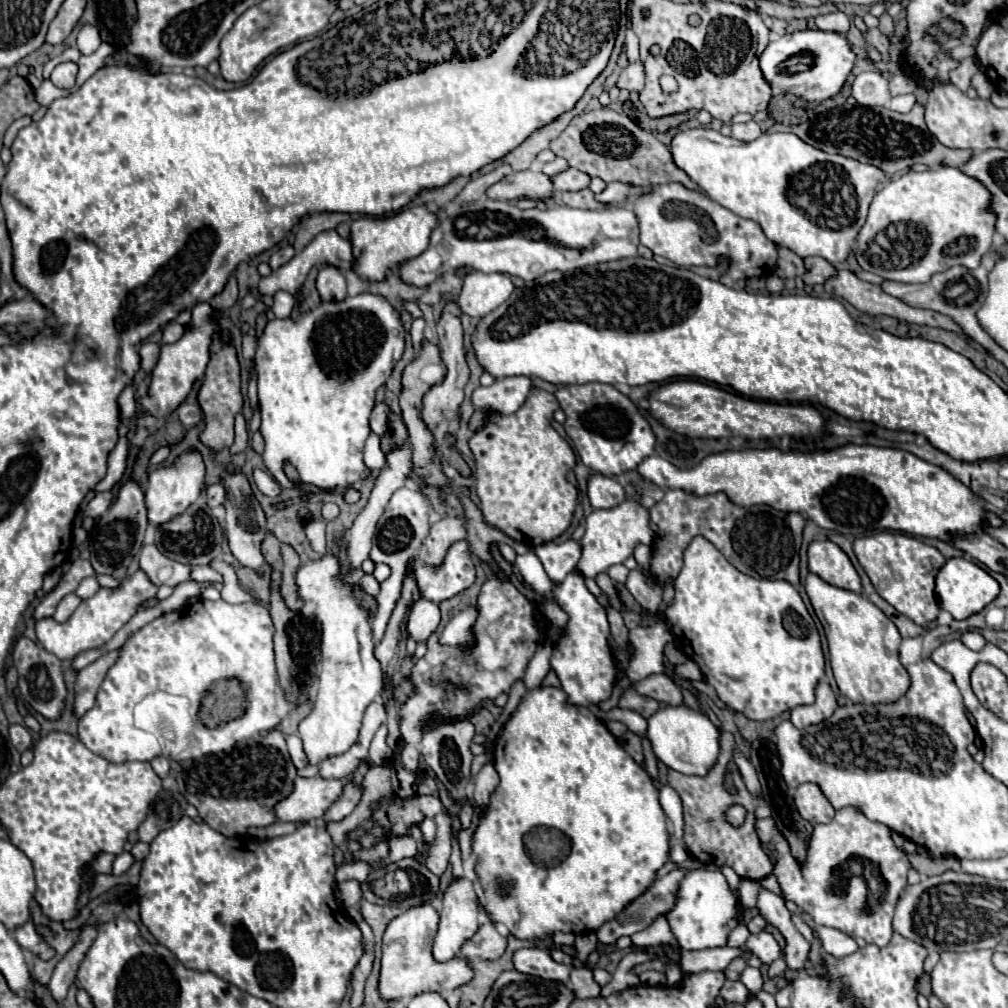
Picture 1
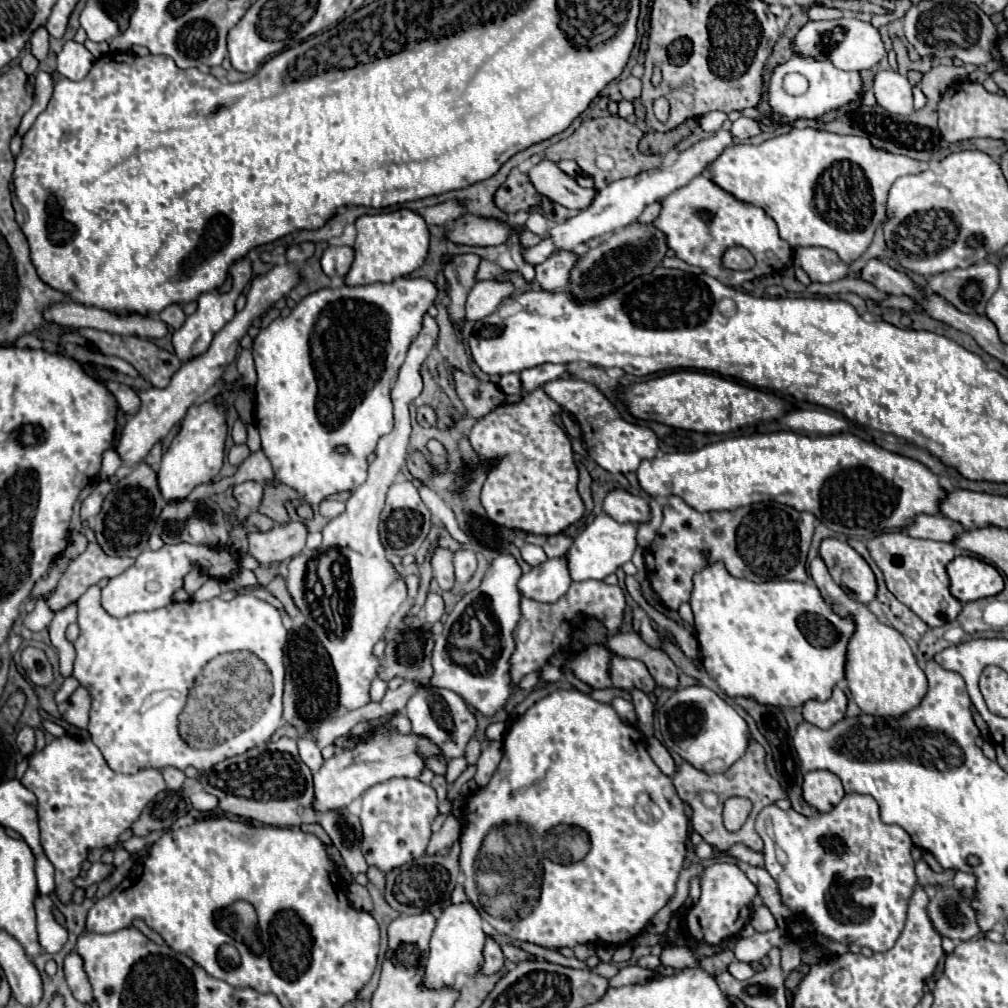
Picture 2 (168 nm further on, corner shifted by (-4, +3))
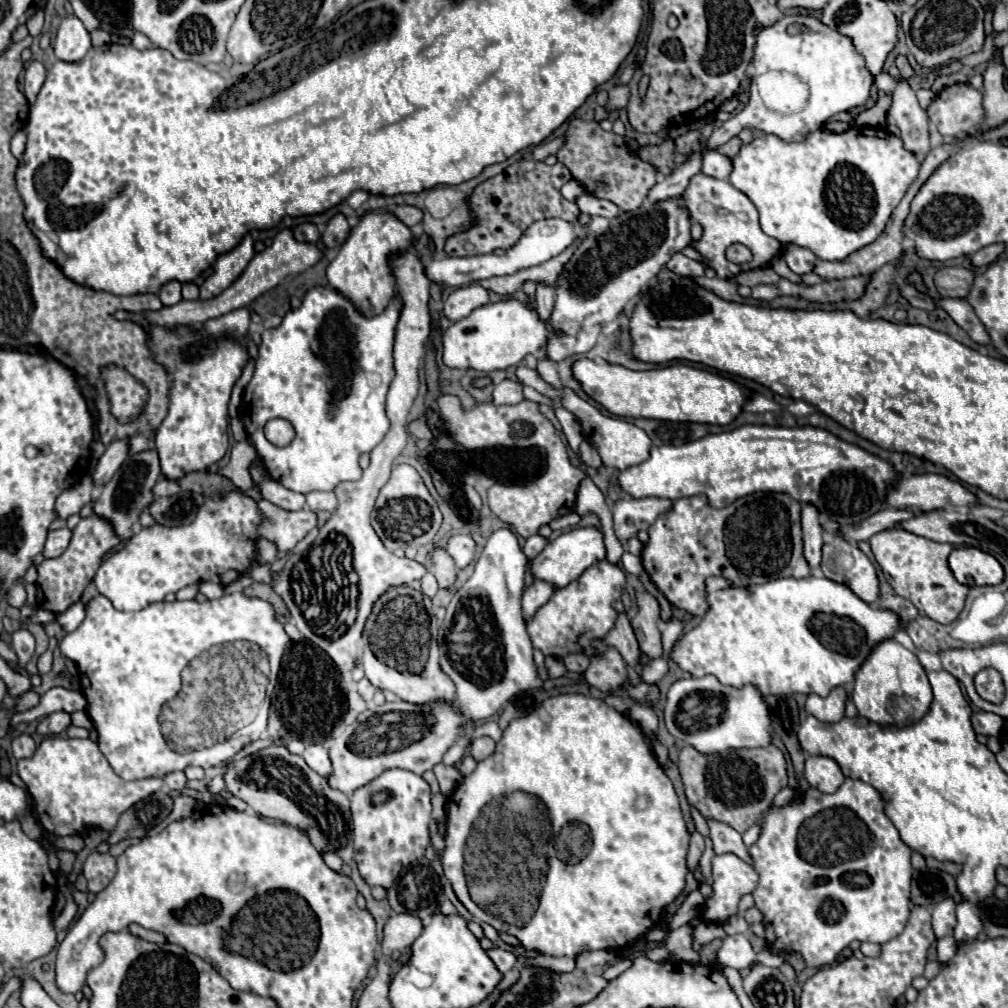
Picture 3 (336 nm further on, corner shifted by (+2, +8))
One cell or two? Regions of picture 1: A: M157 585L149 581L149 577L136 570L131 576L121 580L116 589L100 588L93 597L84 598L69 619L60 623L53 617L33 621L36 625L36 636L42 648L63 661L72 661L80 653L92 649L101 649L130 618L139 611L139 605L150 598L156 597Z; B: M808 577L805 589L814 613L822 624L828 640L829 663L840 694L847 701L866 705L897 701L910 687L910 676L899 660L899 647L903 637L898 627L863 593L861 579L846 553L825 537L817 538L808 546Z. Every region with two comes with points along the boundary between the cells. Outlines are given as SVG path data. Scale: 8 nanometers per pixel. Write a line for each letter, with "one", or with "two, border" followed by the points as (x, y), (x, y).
A: one
B: two, border (809, 573), (813, 572), (827, 582), (841, 588), (863, 593)

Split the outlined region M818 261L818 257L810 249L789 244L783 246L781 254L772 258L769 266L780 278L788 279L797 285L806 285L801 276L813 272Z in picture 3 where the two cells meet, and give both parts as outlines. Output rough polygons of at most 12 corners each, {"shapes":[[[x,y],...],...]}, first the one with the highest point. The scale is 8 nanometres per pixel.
{"shapes":[[[800,245],[783,246],[791,271],[799,276],[813,272],[819,261]],[[782,253],[769,266],[780,278],[806,285],[801,276],[791,271]]]}

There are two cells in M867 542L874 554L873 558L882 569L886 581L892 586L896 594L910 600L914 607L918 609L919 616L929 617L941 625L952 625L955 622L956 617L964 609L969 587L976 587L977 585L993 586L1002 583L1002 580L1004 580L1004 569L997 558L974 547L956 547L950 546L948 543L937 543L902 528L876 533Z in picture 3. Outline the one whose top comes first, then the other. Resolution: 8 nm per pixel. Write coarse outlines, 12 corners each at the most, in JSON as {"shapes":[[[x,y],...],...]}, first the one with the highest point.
{"shapes":[[[902,528],[867,542],[886,581],[919,616],[955,622],[969,587],[953,546]],[[953,546],[948,566],[965,587],[998,585],[996,557]]]}

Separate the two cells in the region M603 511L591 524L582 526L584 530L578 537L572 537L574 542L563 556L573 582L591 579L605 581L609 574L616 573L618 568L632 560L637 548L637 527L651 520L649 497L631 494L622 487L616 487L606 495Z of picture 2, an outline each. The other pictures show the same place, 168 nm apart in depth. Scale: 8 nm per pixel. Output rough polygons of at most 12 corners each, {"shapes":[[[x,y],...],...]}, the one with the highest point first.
{"shapes":[[[616,487],[603,511],[637,527],[651,520],[649,497]],[[602,513],[563,556],[573,582],[632,560],[637,526]]]}

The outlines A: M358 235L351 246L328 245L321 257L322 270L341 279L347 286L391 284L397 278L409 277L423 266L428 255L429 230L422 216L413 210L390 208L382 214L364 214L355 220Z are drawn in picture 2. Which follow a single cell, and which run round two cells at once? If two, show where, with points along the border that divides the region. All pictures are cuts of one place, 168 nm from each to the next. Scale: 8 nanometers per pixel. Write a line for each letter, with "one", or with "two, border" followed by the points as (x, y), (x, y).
A: two, border (353, 247), (353, 259), (341, 279)

